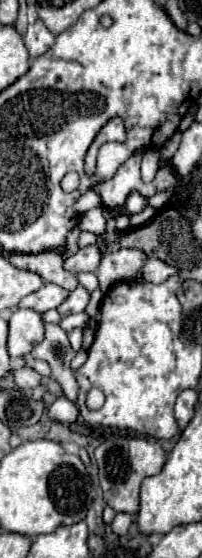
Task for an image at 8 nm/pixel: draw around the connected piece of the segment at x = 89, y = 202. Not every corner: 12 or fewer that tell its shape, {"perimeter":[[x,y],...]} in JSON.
{"perimeter":[[94,190],[76,202],[76,212],[102,208],[102,198]]}

